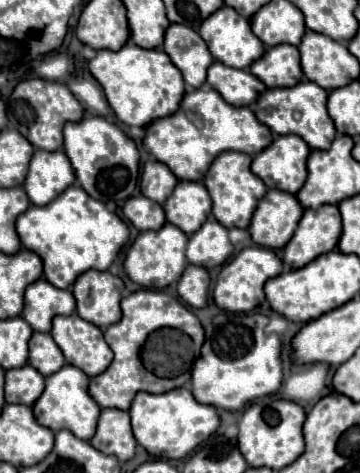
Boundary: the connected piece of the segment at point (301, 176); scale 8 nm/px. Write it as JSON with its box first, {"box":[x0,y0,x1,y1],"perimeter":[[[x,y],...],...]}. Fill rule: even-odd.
{"box":[252,135,310,193],"perimeter":[[[280,135],[254,157],[252,173],[258,175],[270,189],[298,193],[308,177],[308,155],[310,147],[302,137]]]}

